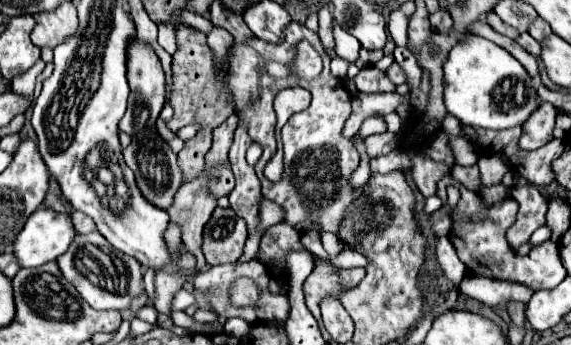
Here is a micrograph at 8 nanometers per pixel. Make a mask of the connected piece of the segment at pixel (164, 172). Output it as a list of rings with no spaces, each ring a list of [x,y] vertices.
[[[137,34],[129,40],[129,48],[127,48],[127,80],[131,88],[129,108],[123,120],[119,122],[119,130],[127,132],[133,138],[133,142],[129,148],[123,150],[123,156],[127,166],[135,172],[141,194],[145,194],[145,198],[155,206],[167,210],[173,204],[173,194],[183,182],[181,182],[181,170],[177,166],[177,154],[169,148],[167,142],[161,140],[161,136],[155,130],[155,120],[159,118],[159,112],[163,108],[165,74],[153,46],[139,40]]]

